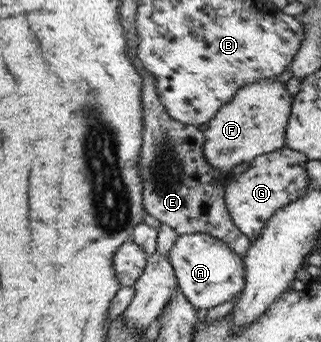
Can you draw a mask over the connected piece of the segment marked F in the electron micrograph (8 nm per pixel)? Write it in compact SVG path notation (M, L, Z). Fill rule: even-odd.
M276 79L260 80L241 87L233 98L207 121L207 129L202 132L202 153L205 161L217 171L221 171L221 174L228 176L235 165L250 162L258 155L283 148L284 129L287 127L291 101L292 97L287 93L285 83Z

